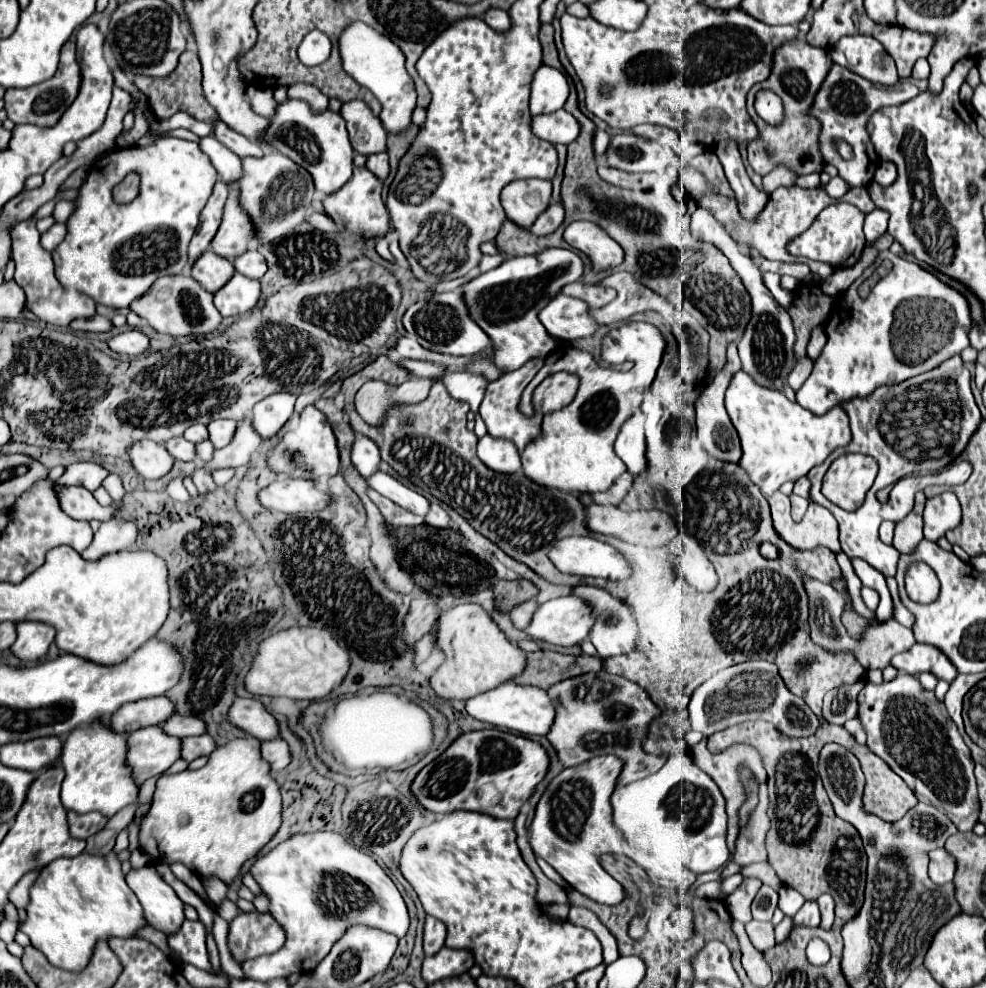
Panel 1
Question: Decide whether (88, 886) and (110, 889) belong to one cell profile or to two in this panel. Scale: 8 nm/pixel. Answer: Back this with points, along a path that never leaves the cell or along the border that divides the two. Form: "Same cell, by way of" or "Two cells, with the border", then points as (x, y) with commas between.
Same cell, by way of (108, 895)

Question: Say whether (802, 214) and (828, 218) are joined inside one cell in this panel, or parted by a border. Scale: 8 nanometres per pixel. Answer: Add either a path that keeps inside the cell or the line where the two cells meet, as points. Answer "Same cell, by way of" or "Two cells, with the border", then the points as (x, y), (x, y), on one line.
Two cells, with the border (788, 251), (786, 250), (787, 243), (792, 238), (802, 235), (811, 227), (817, 215), (823, 209), (835, 204), (837, 201)

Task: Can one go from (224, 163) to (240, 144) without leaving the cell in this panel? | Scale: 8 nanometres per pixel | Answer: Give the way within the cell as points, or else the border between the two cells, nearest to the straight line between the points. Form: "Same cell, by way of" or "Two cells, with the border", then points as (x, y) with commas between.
Two cells, with the border (214, 136), (215, 139), (221, 141), (223, 145), (226, 145), (229, 149), (231, 149), (231, 151), (234, 151), (240, 158), (242, 158)

